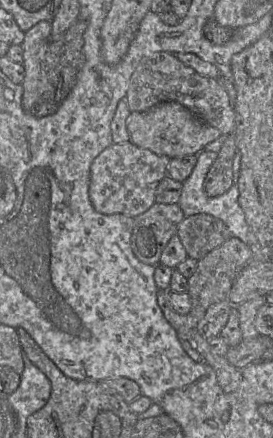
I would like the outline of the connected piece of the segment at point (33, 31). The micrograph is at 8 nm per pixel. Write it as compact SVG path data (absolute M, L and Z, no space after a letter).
M51 21L38 22L25 33L21 44L25 70L21 106L27 114L37 99L41 63L51 40L51 32Z

